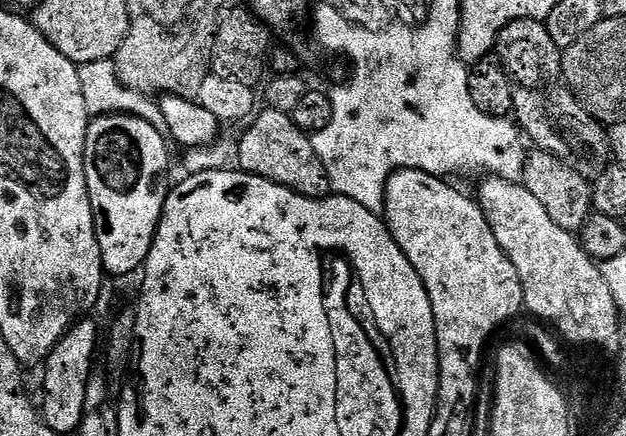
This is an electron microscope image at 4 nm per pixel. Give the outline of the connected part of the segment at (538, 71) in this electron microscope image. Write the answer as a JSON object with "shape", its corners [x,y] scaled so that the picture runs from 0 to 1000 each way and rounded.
{"shape":[[[834,44],[807,57],[791,96],[789,124],[823,193],[819,264],[834,307],[847,326],[850,319],[859,344],[874,346],[898,374],[911,374],[920,388],[930,385],[938,356],[955,342],[962,319],[965,326],[966,291],[941,259],[935,259],[931,243],[903,197],[896,110],[883,94],[883,85],[877,85],[872,50]]]}

